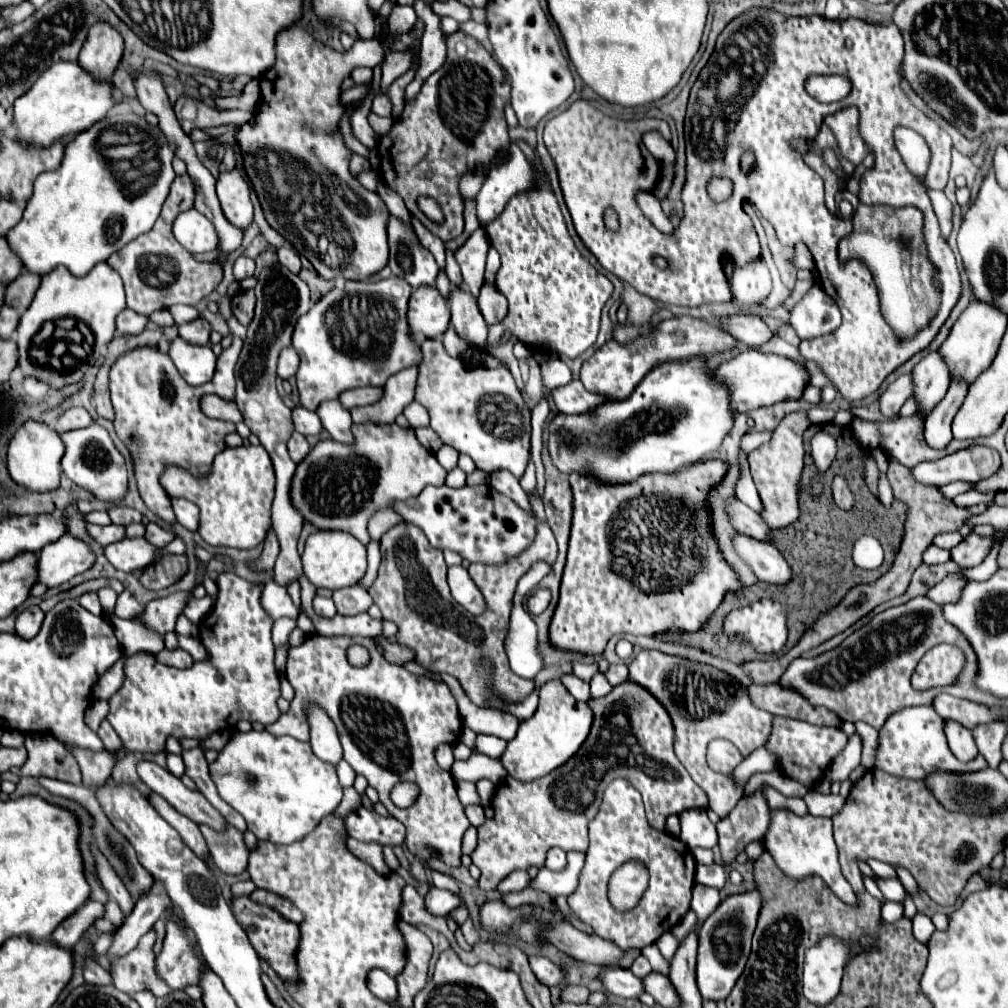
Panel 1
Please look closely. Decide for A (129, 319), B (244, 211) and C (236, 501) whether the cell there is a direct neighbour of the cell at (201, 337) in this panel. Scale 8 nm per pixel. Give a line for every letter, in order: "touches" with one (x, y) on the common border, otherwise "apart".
A: apart
B: apart
C: apart

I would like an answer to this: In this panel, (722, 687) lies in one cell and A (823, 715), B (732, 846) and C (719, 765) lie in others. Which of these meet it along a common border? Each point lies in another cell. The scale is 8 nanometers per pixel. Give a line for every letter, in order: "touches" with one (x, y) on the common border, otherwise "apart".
A: touches (757, 707)
B: touches (731, 809)
C: touches (707, 749)

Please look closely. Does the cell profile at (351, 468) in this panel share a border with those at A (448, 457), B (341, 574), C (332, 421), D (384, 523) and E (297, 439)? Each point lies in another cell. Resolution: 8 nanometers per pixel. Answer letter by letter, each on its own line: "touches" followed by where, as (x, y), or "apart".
A: touches (440, 463)
B: touches (344, 531)
C: touches (345, 443)
D: touches (371, 517)
E: touches (305, 457)

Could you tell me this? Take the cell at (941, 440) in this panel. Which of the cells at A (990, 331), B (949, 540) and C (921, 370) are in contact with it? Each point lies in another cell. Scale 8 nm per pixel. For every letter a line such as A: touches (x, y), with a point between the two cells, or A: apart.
A: touches (960, 382)
B: apart
C: touches (938, 402)

